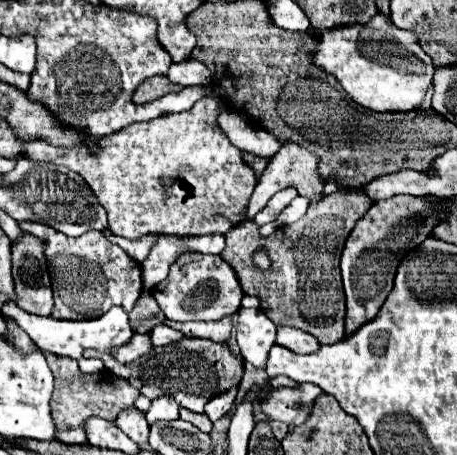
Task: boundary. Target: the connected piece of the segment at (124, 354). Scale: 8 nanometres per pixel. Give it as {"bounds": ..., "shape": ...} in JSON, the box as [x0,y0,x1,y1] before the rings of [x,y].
{"bounds":[111,333,151,363],"shape":[[[135,333],[125,345],[111,349],[111,355],[113,355],[119,363],[127,363],[127,361],[135,361],[135,359],[139,359],[141,355],[145,355],[145,353],[149,353],[149,351],[151,351],[149,333],[145,333],[145,335]]]}

